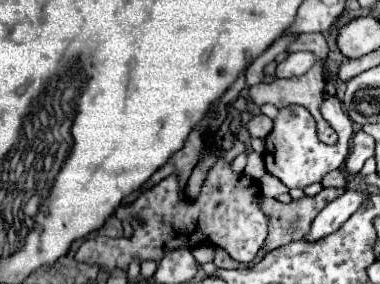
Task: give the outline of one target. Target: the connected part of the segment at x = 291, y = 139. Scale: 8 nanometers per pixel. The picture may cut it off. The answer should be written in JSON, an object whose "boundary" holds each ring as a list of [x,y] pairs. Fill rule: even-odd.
{"boundary":[[[332,96],[322,102],[320,112],[338,132],[338,142],[334,146],[328,146],[318,138],[316,120],[302,106],[282,108],[274,120],[274,130],[266,138],[266,152],[264,152],[266,170],[276,178],[280,178],[288,188],[306,188],[314,182],[320,182],[322,176],[326,176],[328,172],[342,168],[350,154],[350,138],[354,130],[352,130],[352,120],[342,110],[342,102],[336,96]]]}

